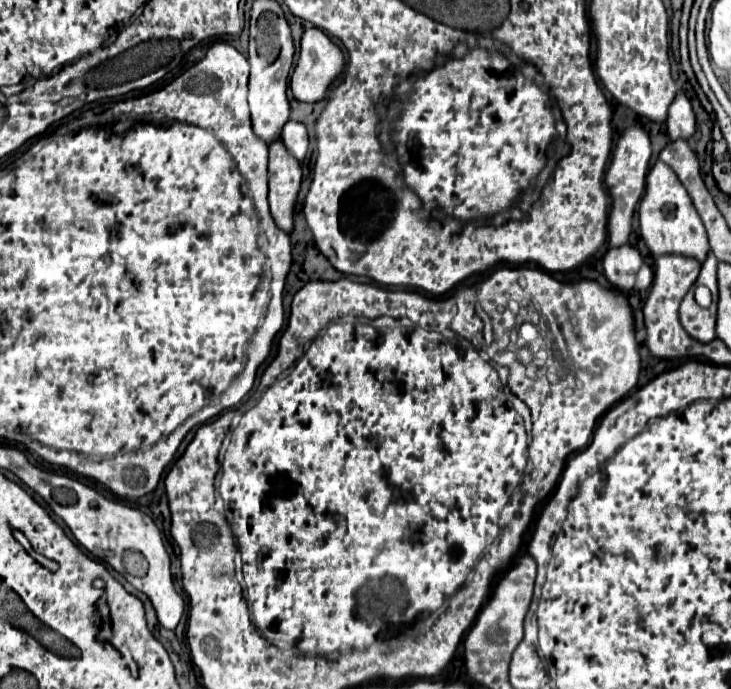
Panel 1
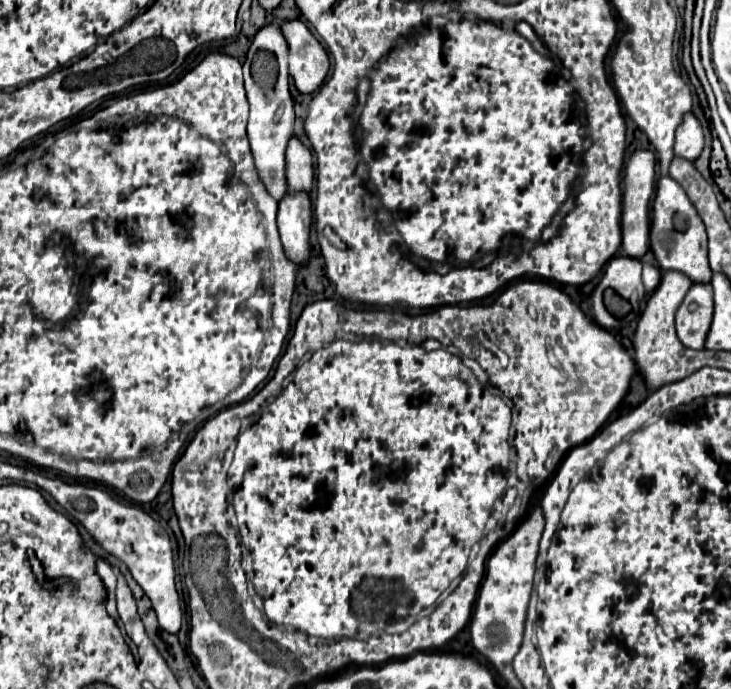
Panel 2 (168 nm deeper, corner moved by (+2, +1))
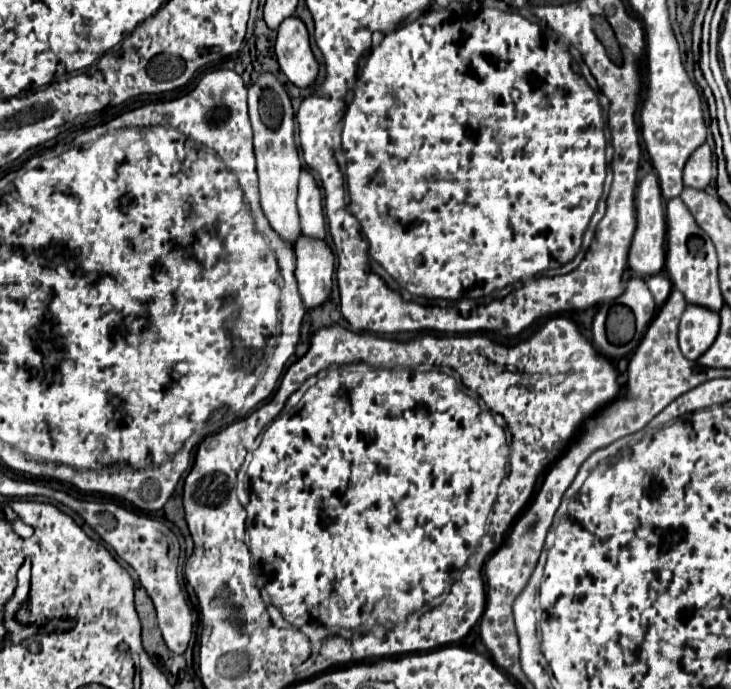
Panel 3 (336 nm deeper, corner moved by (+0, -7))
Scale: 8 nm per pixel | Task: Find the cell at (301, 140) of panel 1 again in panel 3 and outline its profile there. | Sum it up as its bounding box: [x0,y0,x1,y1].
[298,170,326,240]

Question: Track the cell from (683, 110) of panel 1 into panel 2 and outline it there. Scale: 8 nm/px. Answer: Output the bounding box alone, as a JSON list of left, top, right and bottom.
[674,114,704,162]

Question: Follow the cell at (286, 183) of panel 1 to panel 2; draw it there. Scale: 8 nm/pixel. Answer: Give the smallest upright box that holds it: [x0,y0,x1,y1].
[278,192,312,264]

